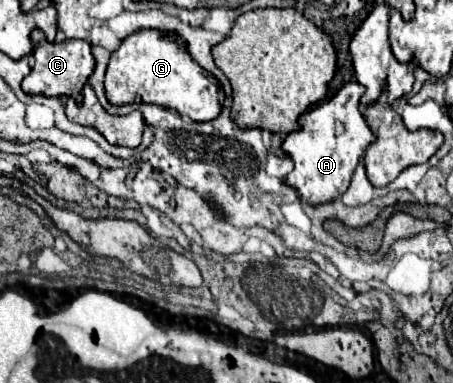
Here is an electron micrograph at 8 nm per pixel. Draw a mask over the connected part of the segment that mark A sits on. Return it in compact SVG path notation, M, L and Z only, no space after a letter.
M357 82L345 84L331 100L319 104L319 108L311 108L299 118L299 130L287 134L283 140L283 154L293 162L293 170L287 174L285 184L297 190L299 200L311 206L327 204L337 200L351 184L355 166L359 158L365 154L367 146L375 140L371 134L363 114L359 112L359 98L365 88Z

